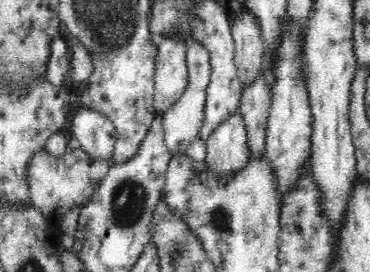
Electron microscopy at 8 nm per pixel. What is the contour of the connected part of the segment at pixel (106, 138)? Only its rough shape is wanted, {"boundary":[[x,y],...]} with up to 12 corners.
{"boundary":[[80,107],[72,136],[91,158],[113,164],[116,132],[106,115]]}

